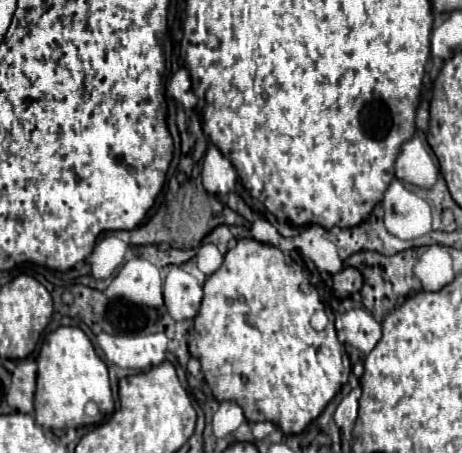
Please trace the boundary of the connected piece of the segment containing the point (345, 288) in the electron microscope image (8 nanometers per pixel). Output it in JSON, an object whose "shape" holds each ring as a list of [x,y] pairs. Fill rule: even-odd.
{"shape":[[[343,268],[341,272],[333,274],[333,294],[341,300],[359,292],[361,286],[363,286],[363,276],[355,268]]]}

